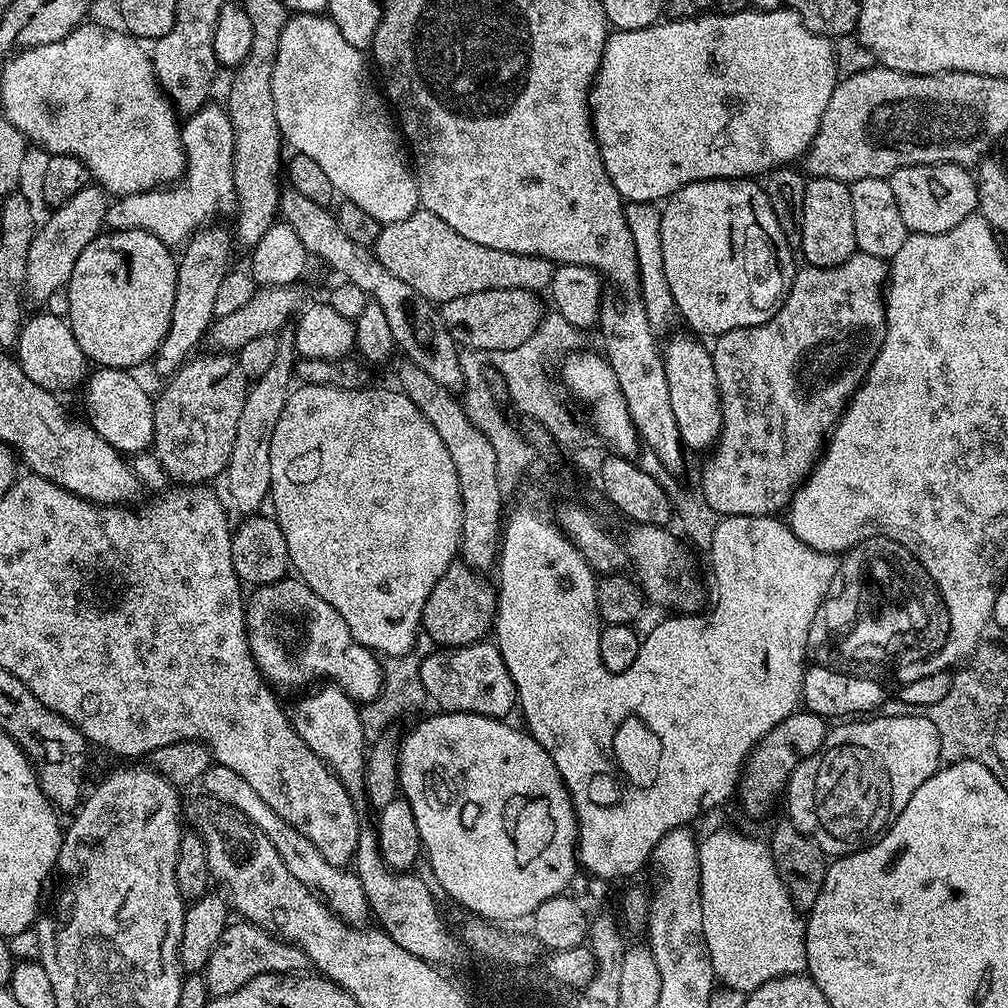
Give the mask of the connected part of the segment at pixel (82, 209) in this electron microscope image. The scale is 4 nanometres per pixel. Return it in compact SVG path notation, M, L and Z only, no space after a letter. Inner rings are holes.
M89 186L78 190L74 198L59 205L48 221L41 223L36 230L34 242L30 242L28 255L28 283L26 296L29 301L46 302L54 290L64 288L70 274L74 274L74 262L78 262L78 254L90 246L94 237L101 235L105 227L104 215L110 203L109 193L99 186Z

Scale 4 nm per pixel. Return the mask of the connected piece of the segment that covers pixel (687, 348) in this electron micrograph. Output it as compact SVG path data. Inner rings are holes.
M695 335L676 336L662 348L664 369L666 370L666 386L670 386L670 407L674 410L674 422L678 422L678 434L685 449L703 453L711 449L722 430L722 410L720 409L720 395L718 394L718 374L714 374L712 353L707 347L699 344L701 341Z

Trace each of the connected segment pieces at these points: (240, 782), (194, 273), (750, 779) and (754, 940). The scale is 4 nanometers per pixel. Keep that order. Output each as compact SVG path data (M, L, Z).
M213 763L212 767L206 770L202 787L208 791L205 793L211 799L230 806L235 812L240 812L255 826L257 832L270 838L270 846L278 850L278 858L286 862L286 868L290 870L290 874L294 874L300 882L312 889L337 916L353 926L364 926L369 923L370 909L366 890L362 890L362 882L357 878L355 871L330 866L330 862L322 858L318 846L314 846L314 842L310 842L306 834L298 834L298 830L294 830L294 826L286 822L286 818L278 818L278 814L274 814L274 810L270 810L270 806L266 806L261 796L246 783L246 778L234 774L230 766Z
M208 226L196 232L179 253L176 266L176 285L174 286L174 310L170 314L170 330L166 330L166 338L162 338L160 349L155 354L156 372L163 378L171 378L177 370L197 351L196 348L208 335L212 327L214 301L218 289L222 287L222 278L230 271L228 263L232 260L234 236L231 231L217 226Z
M797 710L782 722L778 722L778 726L770 730L770 734L766 734L756 743L747 758L738 785L738 800L740 796L750 815L760 816L771 810L776 795L785 791L792 771L822 746L829 727L829 721L825 717L807 710Z
M720 828L698 844L700 850L700 897L702 898L702 930L710 950L717 981L725 989L753 992L758 986L779 976L795 976L808 967L804 941L805 917L794 906L778 870L774 866L772 849L744 832Z

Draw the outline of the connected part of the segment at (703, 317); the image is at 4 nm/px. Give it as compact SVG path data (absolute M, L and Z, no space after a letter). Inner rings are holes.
M752 178L695 180L692 184L682 186L682 190L678 190L674 195L668 197L663 205L660 214L660 229L662 230L662 266L666 269L666 282L670 285L670 294L674 294L679 319L685 320L693 328L689 329L701 337L715 338L730 330L753 328L767 322L783 304L784 297L788 295L788 287L792 284L792 277L798 271L798 264L792 261L794 250L788 244L786 234L782 234L782 226L778 226L778 218L774 218L774 210L770 210L770 202L766 198L764 189Z

